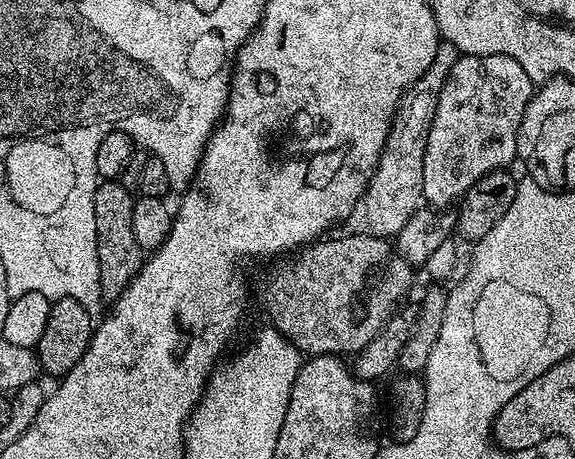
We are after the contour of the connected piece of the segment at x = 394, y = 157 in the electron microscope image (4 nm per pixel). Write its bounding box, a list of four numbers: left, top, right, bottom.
[363,41,459,237]

